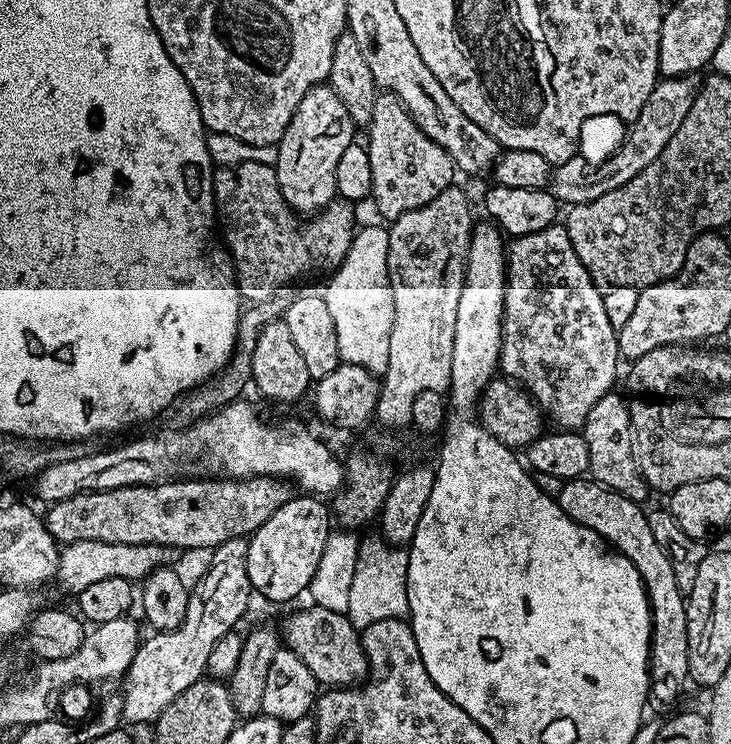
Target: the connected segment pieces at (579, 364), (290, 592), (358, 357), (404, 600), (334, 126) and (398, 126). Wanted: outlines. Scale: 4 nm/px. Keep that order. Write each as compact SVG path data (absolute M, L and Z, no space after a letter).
M563 223L551 224L546 230L538 230L538 234L517 236L507 245L504 347L498 368L509 381L527 391L557 429L583 429L585 418L594 410L594 402L613 391L616 367L622 364L617 331L606 319L601 289L590 278L586 266L578 262Z
M311 494L293 495L251 535L246 570L253 593L260 595L261 592L268 600L292 600L295 596L303 597L307 593L308 584L314 578L314 570L318 570L318 558L322 558L322 549L326 547L330 531L330 508L323 502L323 499Z
M372 224L369 228L361 227L356 233L356 237L352 239L350 250L346 254L346 258L340 263L339 268L331 273L328 284L328 289L322 292L326 306L330 306L330 315L334 318L334 330L338 330L338 350L340 351L340 358L343 363L353 364L365 368L367 372L373 374L383 374L386 370L386 362L390 358L390 326L394 322L394 298L392 297L392 284L388 281L388 228Z
M376 536L361 539L358 562L354 566L354 582L350 586L350 606L346 615L358 630L374 626L374 622L386 618L398 620L408 616L408 553L403 547L390 546L387 540Z
M327 83L315 84L298 102L298 110L294 110L294 118L290 118L290 126L286 126L286 134L282 134L280 143L276 145L278 150L278 162L275 164L276 177L278 178L278 190L282 192L282 198L291 206L292 211L301 217L308 218L322 211L327 204L337 199L334 174L338 171L338 161L346 146L354 143L354 134L357 135L356 123L346 114L346 106L342 104L342 98L334 92Z
M381 91L374 102L374 114L366 129L366 147L370 154L370 182L372 183L371 203L376 203L376 208L385 216L388 222L394 221L410 210L418 210L426 206L426 202L434 202L442 190L453 187L452 172L454 165L450 154L438 146L414 122L411 114L404 109L400 99L393 92Z

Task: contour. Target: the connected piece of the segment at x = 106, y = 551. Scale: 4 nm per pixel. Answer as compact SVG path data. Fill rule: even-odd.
M74 541L60 548L58 580L61 580L72 594L79 594L93 582L103 582L106 578L126 578L133 582L143 581L154 569L163 568L174 555L173 549L162 545L124 545L102 541Z

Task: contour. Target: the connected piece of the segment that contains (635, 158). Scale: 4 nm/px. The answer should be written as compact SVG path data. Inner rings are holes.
M695 73L686 76L665 77L657 81L650 97L646 100L640 114L631 123L630 131L618 151L597 167L587 165L579 154L572 156L564 164L555 167L550 188L561 203L571 206L600 198L610 190L616 190L630 182L631 178L641 173L646 166L654 162L662 150L674 138L683 119L689 114L694 98L699 92L701 79Z

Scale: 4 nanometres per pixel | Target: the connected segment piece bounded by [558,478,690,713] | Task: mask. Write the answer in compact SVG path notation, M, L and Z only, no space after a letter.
M591 478L569 480L558 497L560 509L571 520L583 528L597 532L601 540L607 542L615 551L621 552L635 568L635 575L644 584L648 593L648 606L652 614L652 643L648 661L648 704L656 712L667 713L675 709L684 687L689 687L690 642L688 641L688 605L686 593L674 578L674 566L658 546L654 533L650 530L648 512L637 501L620 492L597 484Z

